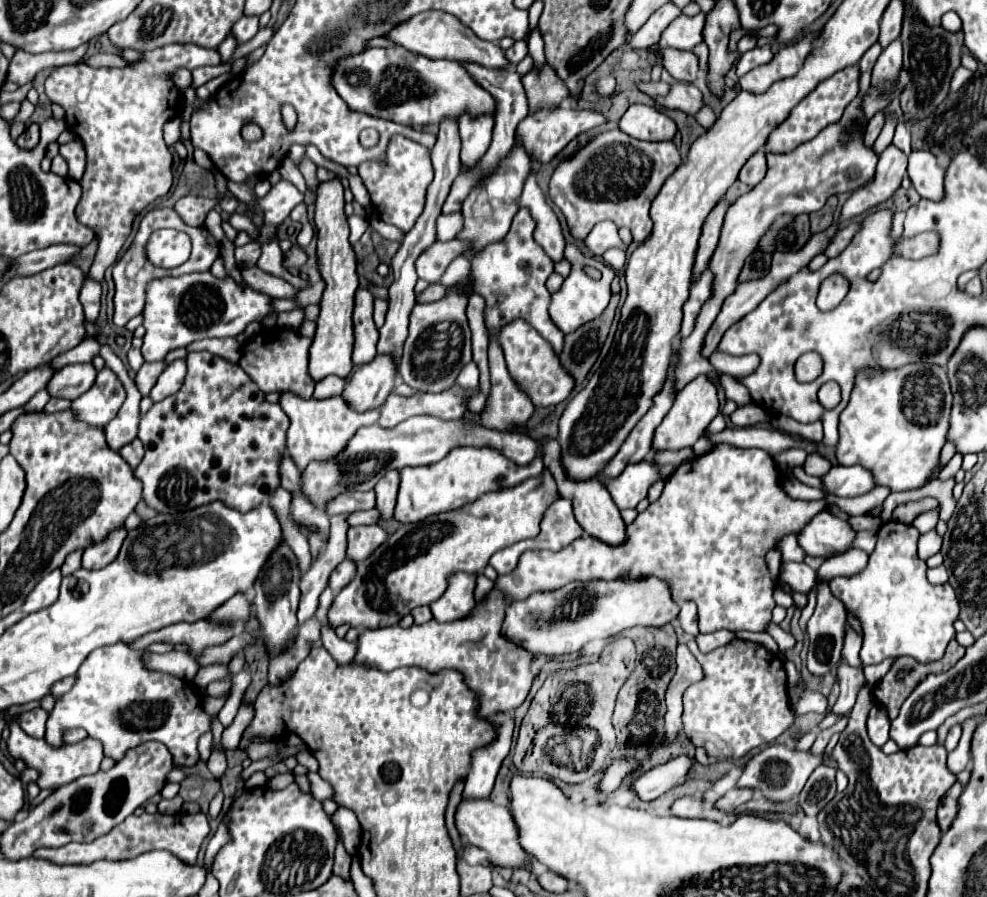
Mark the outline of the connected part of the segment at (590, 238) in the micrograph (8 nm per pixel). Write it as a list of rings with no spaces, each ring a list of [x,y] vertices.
[[[609,221],[597,223],[591,229],[591,233],[587,235],[585,243],[587,243],[587,247],[589,247],[589,251],[593,255],[603,255],[607,249],[621,247],[623,245],[621,239],[619,239],[619,235],[617,235],[617,225],[615,223],[609,223]]]

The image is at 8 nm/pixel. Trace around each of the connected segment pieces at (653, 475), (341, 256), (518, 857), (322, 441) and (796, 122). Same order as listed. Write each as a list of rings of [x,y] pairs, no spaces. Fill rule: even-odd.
[[[649,461],[629,465],[617,479],[607,481],[607,491],[611,493],[613,503],[623,509],[633,509],[641,499],[647,497],[651,483],[659,481],[657,469]]]
[[[339,179],[319,183],[315,199],[315,229],[317,229],[317,263],[321,277],[327,287],[321,299],[321,313],[317,317],[317,331],[309,347],[309,375],[313,381],[321,381],[329,375],[347,379],[353,369],[351,351],[353,351],[353,295],[357,291],[357,273],[355,273],[355,253],[349,245],[349,227],[345,217],[343,185]]]
[[[461,799],[455,811],[455,825],[463,841],[489,853],[489,861],[493,865],[511,867],[511,869],[527,867],[529,855],[519,847],[519,841],[515,839],[515,823],[507,807],[495,805],[491,799]]]
[[[283,391],[279,397],[279,405],[289,417],[291,425],[287,429],[287,453],[295,461],[299,469],[307,467],[311,459],[331,459],[343,451],[347,439],[355,435],[355,431],[363,425],[371,425],[379,419],[379,409],[357,413],[347,407],[341,397],[327,397],[327,399],[303,399],[291,391]]]
[[[851,65],[851,67],[845,67],[845,69],[837,71],[837,73],[833,73],[829,79],[823,79],[819,83],[819,87],[815,87],[803,101],[799,101],[791,109],[789,117],[771,131],[771,135],[767,137],[767,143],[765,143],[765,151],[767,153],[789,153],[797,145],[813,139],[827,125],[839,123],[839,119],[843,117],[845,107],[857,97],[859,92],[859,77],[859,65]]]

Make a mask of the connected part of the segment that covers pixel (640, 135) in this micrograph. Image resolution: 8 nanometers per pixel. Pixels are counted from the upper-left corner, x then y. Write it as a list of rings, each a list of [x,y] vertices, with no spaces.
[[[631,105],[621,117],[619,127],[641,141],[669,141],[677,133],[675,121],[651,105]]]

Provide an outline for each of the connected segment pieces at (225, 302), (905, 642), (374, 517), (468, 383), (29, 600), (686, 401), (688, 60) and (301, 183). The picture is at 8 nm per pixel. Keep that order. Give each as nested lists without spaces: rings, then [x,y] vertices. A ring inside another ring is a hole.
[[[201,271],[201,273],[187,273],[187,275],[181,275],[181,277],[161,277],[161,279],[153,279],[149,285],[147,285],[147,291],[145,291],[145,309],[143,309],[143,327],[147,329],[145,331],[145,337],[143,337],[143,357],[145,361],[163,361],[165,355],[171,351],[171,349],[177,349],[177,347],[187,347],[189,343],[193,341],[201,341],[201,339],[211,339],[211,337],[237,337],[239,333],[245,331],[245,327],[253,321],[263,321],[265,317],[269,317],[273,313],[273,297],[271,295],[265,295],[261,291],[255,291],[253,287],[249,285],[239,285],[233,277],[225,275],[225,279],[217,279],[211,275],[211,271]]]
[[[877,545],[877,549],[869,555],[869,563],[863,571],[855,575],[836,576],[828,581],[831,593],[839,601],[843,601],[845,609],[853,613],[853,617],[861,623],[863,647],[859,659],[863,667],[881,663],[887,657],[901,655],[911,655],[921,663],[929,663],[943,657],[947,643],[955,637],[953,621],[959,617],[959,601],[949,583],[931,585],[925,577],[925,571],[927,565],[917,557],[917,545]]]
[[[377,509],[355,511],[355,513],[347,515],[347,519],[351,519],[351,527],[355,527],[355,525],[375,525],[381,519],[381,513]]]
[[[469,363],[467,367],[463,367],[455,383],[457,383],[461,389],[477,389],[477,385],[479,385],[477,365],[475,365],[475,363]]]
[[[55,569],[33,587],[33,591],[25,597],[21,611],[29,615],[29,613],[35,613],[53,605],[55,599],[59,597],[59,587],[61,587],[61,569]]]
[[[707,375],[695,377],[675,397],[675,403],[673,403],[671,411],[665,415],[663,423],[657,427],[655,439],[653,439],[653,451],[657,451],[657,449],[679,451],[679,449],[685,449],[685,447],[693,447],[697,443],[697,439],[701,439],[705,435],[709,423],[713,421],[713,417],[717,413],[719,413],[719,399],[717,399],[715,383]]]
[[[661,49],[663,51],[663,67],[669,71],[669,75],[677,81],[693,83],[697,79],[697,57],[691,51],[679,51],[679,49]]]
[[[287,157],[287,159],[283,159],[283,163],[281,163],[281,167],[279,167],[279,171],[281,171],[281,175],[283,175],[283,179],[287,179],[287,181],[291,181],[301,193],[305,193],[305,179],[303,179],[303,175],[301,175],[301,171],[297,169],[297,165]]]

